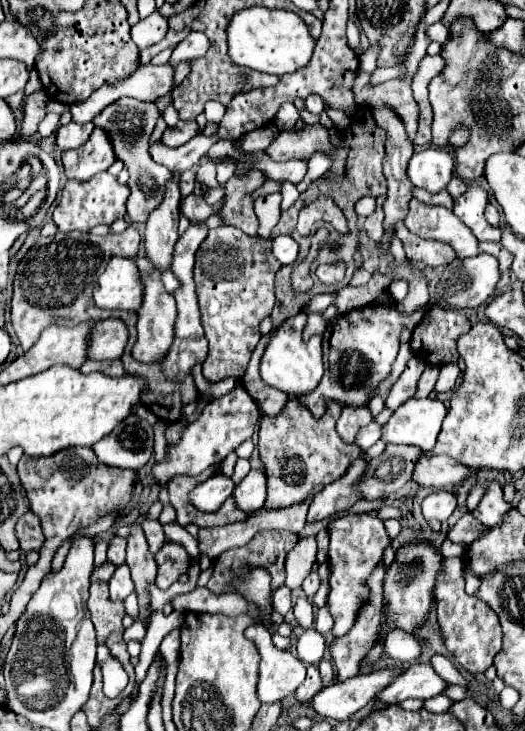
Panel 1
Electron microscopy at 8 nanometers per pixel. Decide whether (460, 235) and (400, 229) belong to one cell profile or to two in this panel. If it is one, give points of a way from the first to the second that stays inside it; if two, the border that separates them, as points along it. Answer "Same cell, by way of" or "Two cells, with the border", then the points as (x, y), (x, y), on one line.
Two cells, with the border (404, 220), (407, 229), (409, 229), (411, 233), (419, 235), (419, 237), (425, 239), (434, 239), (447, 242), (455, 250), (456, 258)

